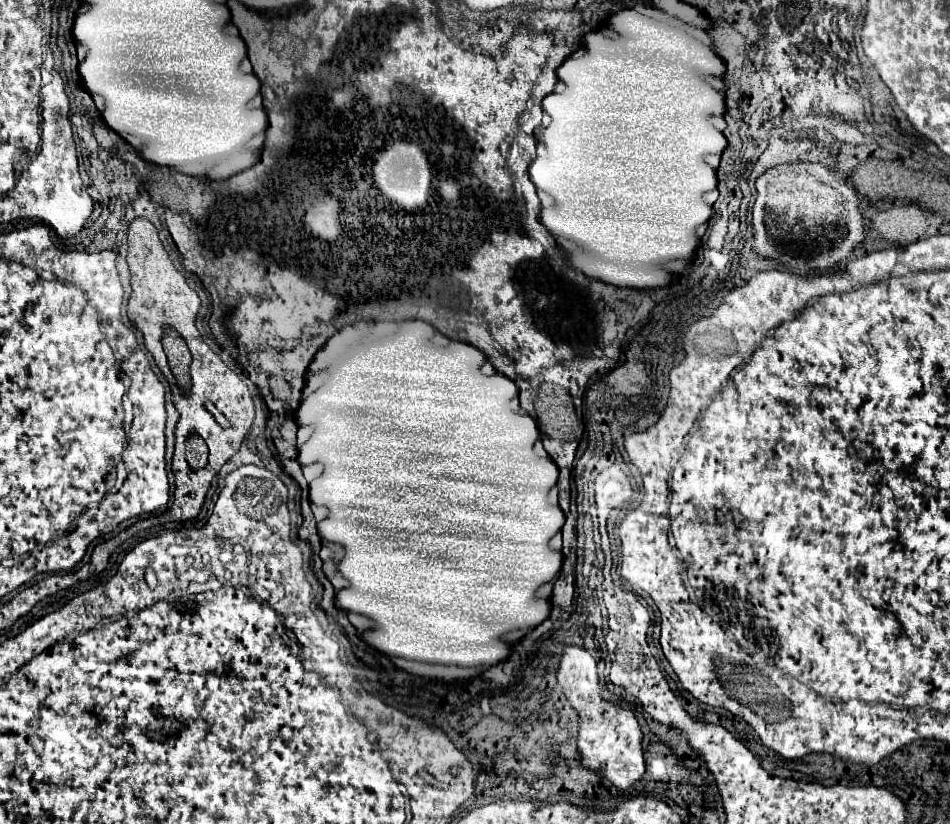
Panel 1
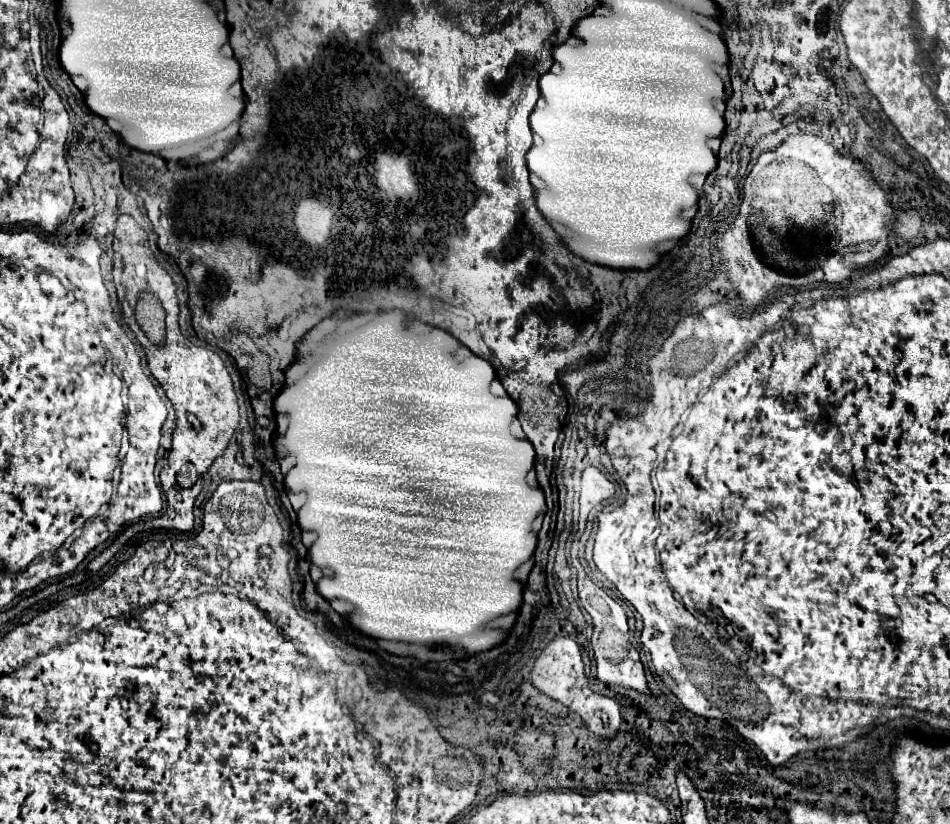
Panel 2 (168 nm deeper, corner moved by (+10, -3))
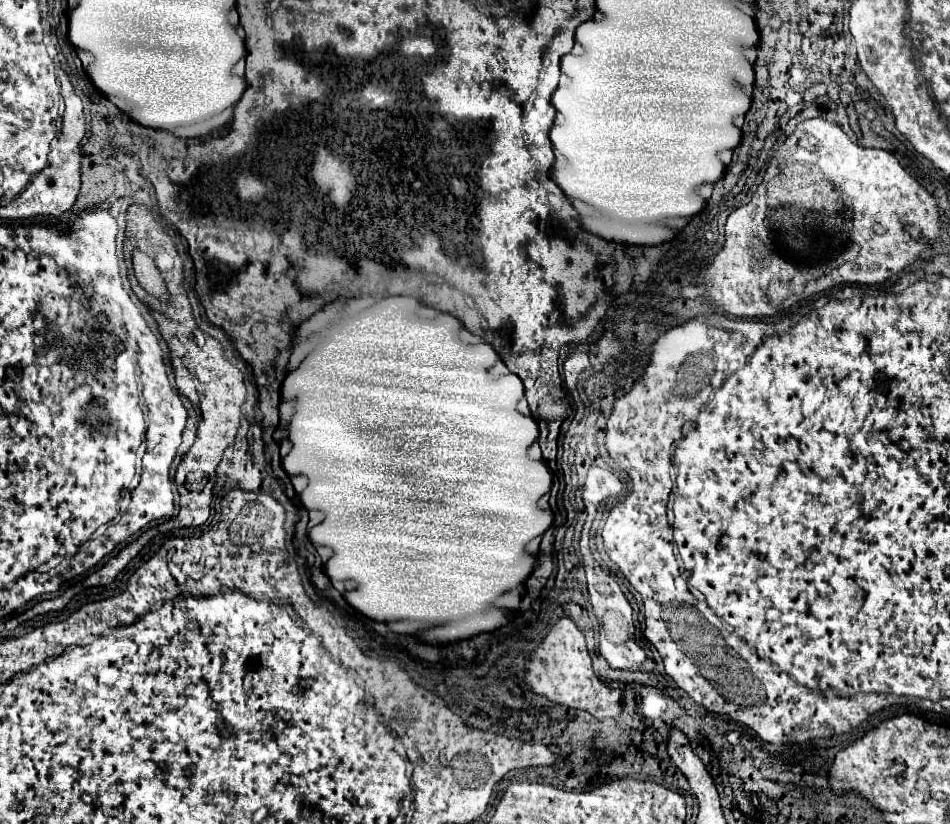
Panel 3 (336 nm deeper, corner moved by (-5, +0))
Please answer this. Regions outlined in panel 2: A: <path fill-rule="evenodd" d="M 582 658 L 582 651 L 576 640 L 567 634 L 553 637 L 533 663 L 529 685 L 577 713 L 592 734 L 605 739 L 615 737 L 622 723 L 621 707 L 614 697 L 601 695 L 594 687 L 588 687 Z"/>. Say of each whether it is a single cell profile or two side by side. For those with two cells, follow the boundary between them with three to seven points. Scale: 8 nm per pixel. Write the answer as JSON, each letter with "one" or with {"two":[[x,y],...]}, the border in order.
{"A":"one"}

